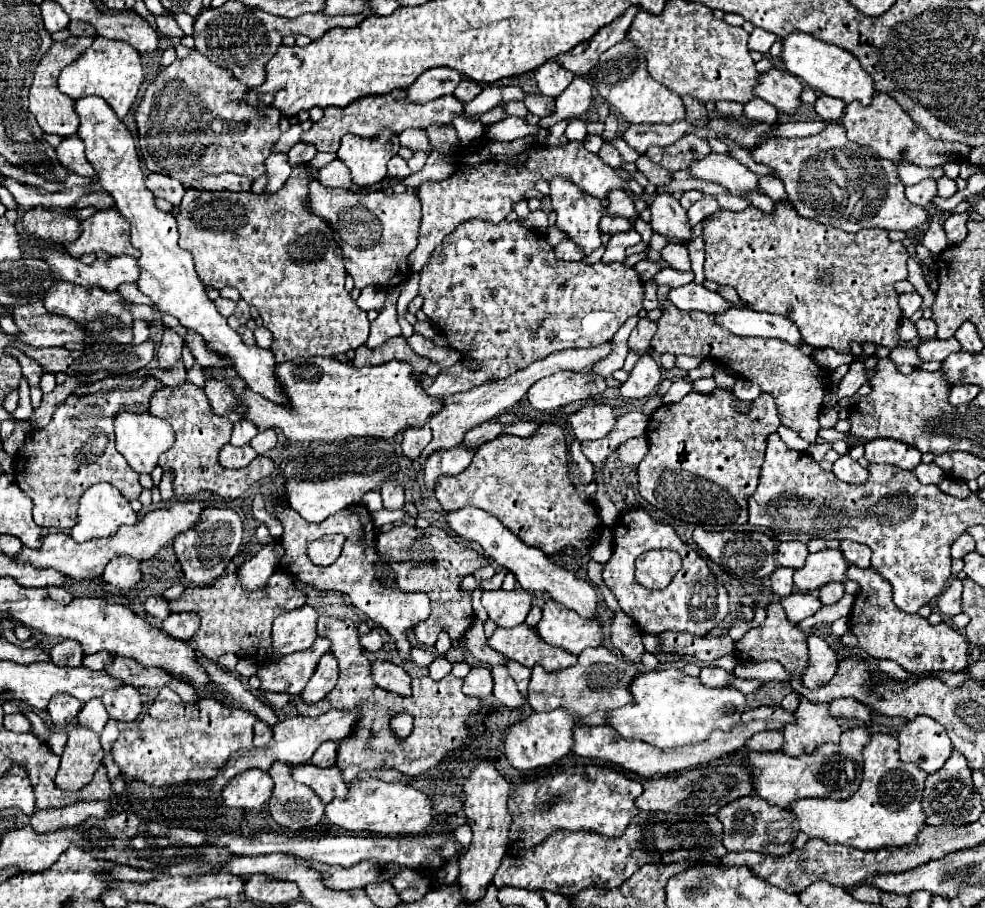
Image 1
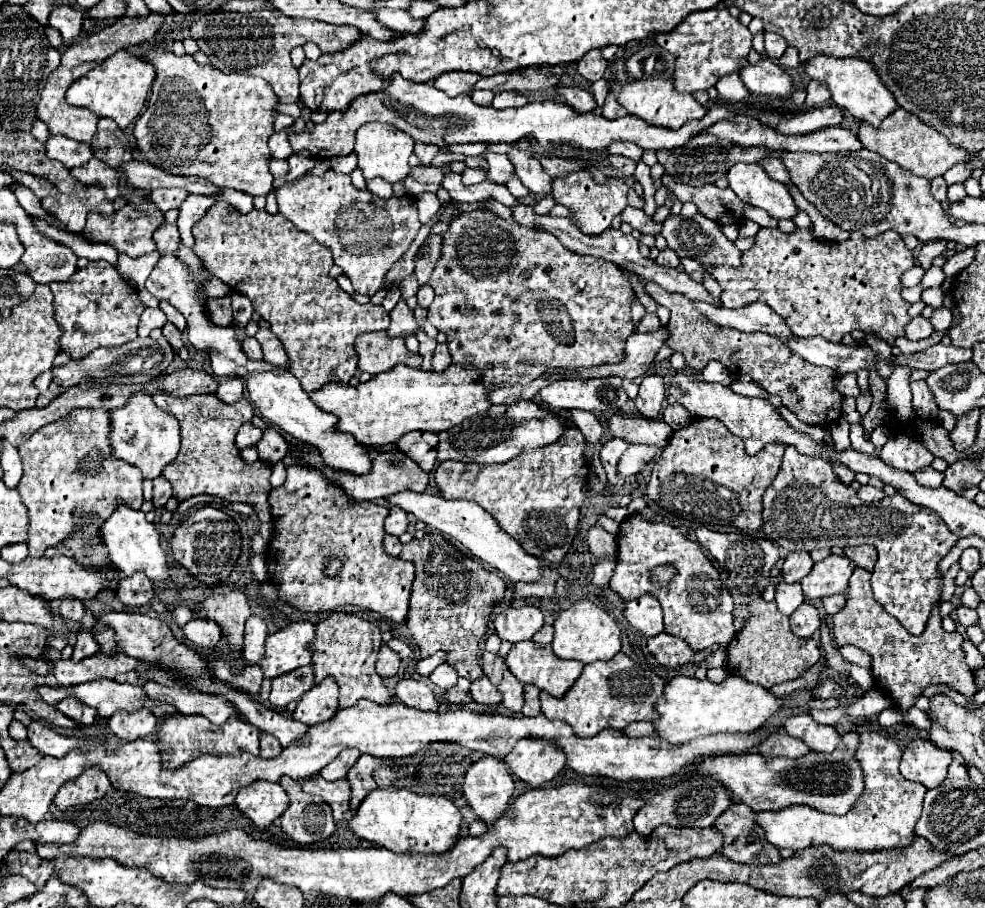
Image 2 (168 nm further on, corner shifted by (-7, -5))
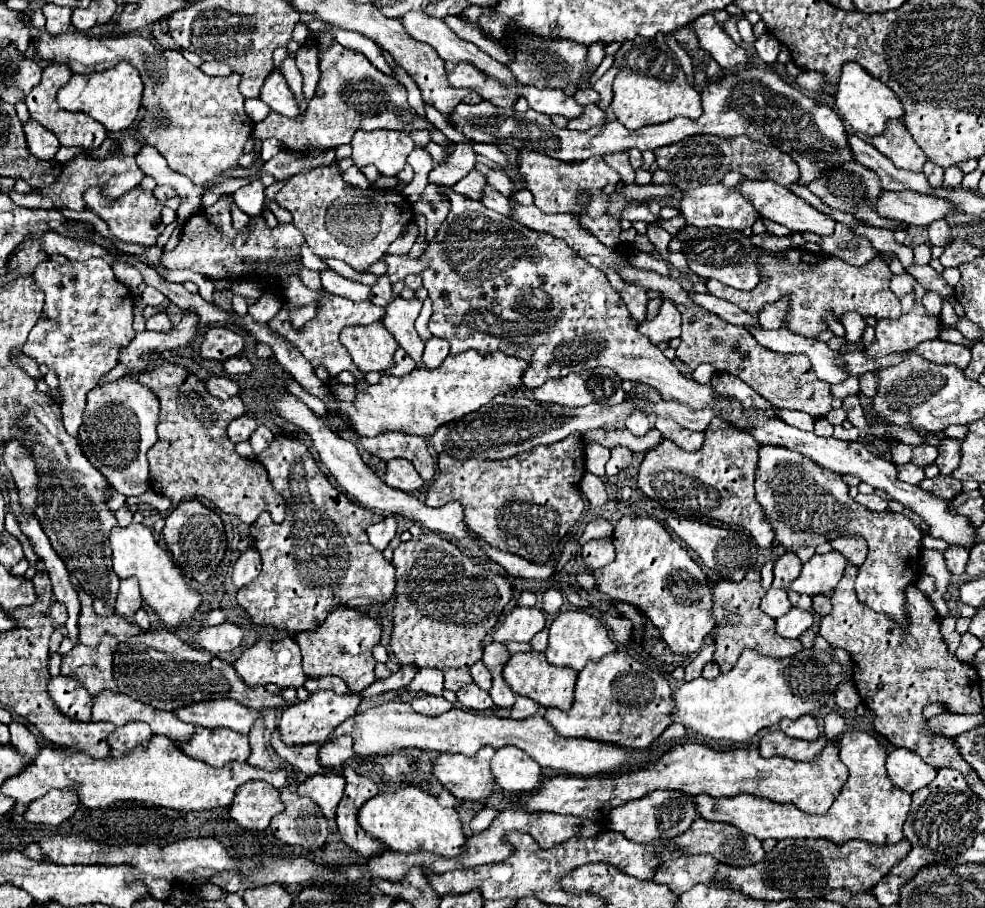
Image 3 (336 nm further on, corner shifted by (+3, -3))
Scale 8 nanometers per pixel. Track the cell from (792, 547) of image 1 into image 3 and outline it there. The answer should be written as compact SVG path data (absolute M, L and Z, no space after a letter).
M793 552L783 554L783 556L777 560L775 570L773 570L773 574L775 574L773 586L775 586L775 588L787 588L787 586L799 576L799 572L801 572L801 562L799 562L799 558L797 558Z

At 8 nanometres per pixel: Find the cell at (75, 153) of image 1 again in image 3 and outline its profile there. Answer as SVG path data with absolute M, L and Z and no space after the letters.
M29 118L23 124L23 132L27 138L27 148L29 152L39 158L39 160L53 160L55 152L59 150L59 140L53 132L45 130L37 120Z

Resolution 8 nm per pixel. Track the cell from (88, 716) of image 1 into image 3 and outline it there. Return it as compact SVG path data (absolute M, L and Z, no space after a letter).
M11 722L9 724L9 732L11 732L11 744L15 746L15 750L23 756L35 758L39 754L39 744L35 740L35 736L19 722Z

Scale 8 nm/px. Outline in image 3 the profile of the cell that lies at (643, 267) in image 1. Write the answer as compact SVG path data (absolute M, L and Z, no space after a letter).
M657 222L647 224L647 236L649 236L649 240L655 244L655 248L659 250L659 254L667 260L667 244L669 244L671 236L669 236Z

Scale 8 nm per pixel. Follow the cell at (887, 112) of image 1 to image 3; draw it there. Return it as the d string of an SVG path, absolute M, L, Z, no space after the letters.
M891 120L891 124L887 124L883 134L871 138L871 144L875 144L875 148L881 154L885 154L897 168L903 170L921 172L927 160L923 150L915 144L915 140L911 138L901 120Z

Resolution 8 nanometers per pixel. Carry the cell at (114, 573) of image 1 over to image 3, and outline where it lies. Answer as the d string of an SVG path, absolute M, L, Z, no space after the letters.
M121 580L115 612L121 616L133 616L141 606L143 606L143 600L139 596L139 582L137 580Z

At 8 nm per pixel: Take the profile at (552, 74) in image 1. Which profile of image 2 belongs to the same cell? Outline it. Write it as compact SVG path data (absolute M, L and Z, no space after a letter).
M557 86L557 94L559 98L573 106L575 110L581 110L581 112L591 112L597 104L593 100L593 96L581 88L569 88L569 86Z

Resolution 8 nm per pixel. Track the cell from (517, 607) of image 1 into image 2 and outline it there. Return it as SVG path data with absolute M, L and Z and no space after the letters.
M509 606L493 620L497 636L509 642L531 640L537 630L543 626L543 614L537 606Z

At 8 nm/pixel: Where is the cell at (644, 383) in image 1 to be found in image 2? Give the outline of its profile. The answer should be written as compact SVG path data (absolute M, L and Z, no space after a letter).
M645 374L639 384L639 396L635 398L635 406L643 418L655 418L661 412L661 404L667 396L665 376L661 374Z

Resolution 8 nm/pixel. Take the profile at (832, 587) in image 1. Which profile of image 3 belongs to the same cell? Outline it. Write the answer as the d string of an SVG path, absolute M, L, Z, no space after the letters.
M813 596L813 612L819 616L827 616L831 612L831 602L827 596Z

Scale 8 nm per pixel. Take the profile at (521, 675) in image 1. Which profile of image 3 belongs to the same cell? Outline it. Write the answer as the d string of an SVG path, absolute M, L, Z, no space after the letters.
M517 696L517 702L515 702L513 710L511 710L511 718L515 718L515 720L523 720L523 718L535 716L537 710L539 710L539 706L537 706L533 700L523 698L523 696Z

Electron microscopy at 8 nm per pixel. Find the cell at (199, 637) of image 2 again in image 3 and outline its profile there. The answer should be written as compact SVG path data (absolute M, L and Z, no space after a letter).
M221 624L221 626L207 626L197 632L197 642L213 654L219 652L231 652L241 646L243 642L243 628L237 624Z

